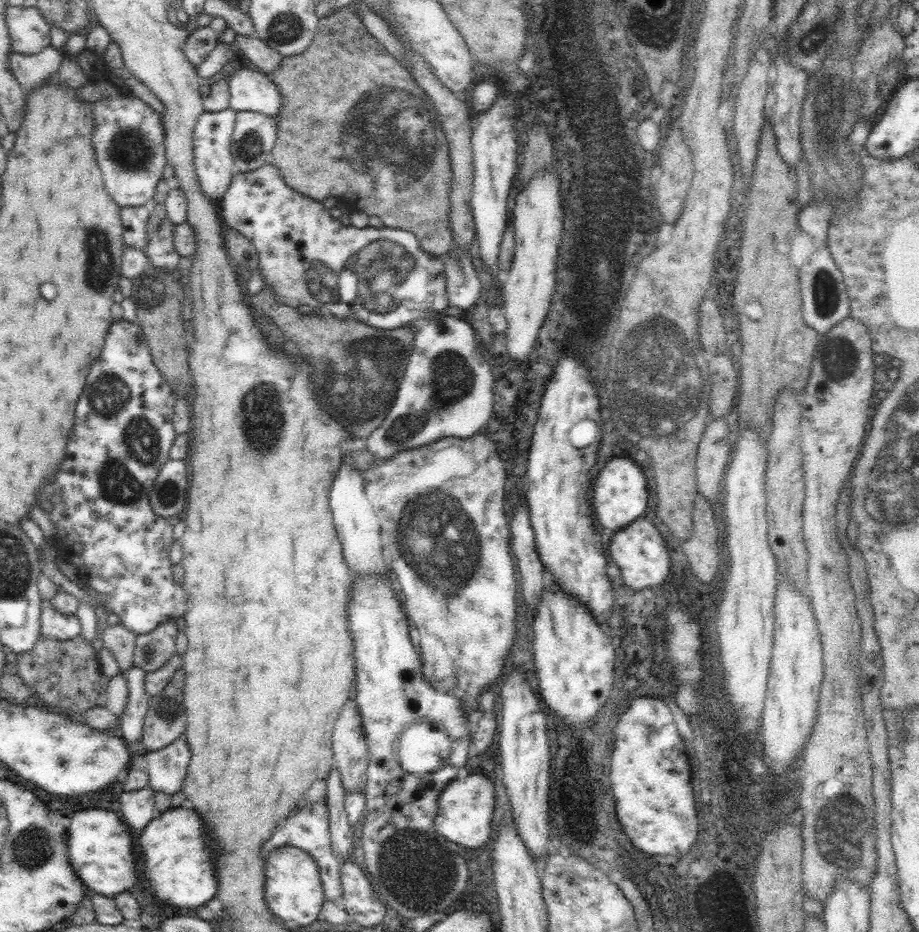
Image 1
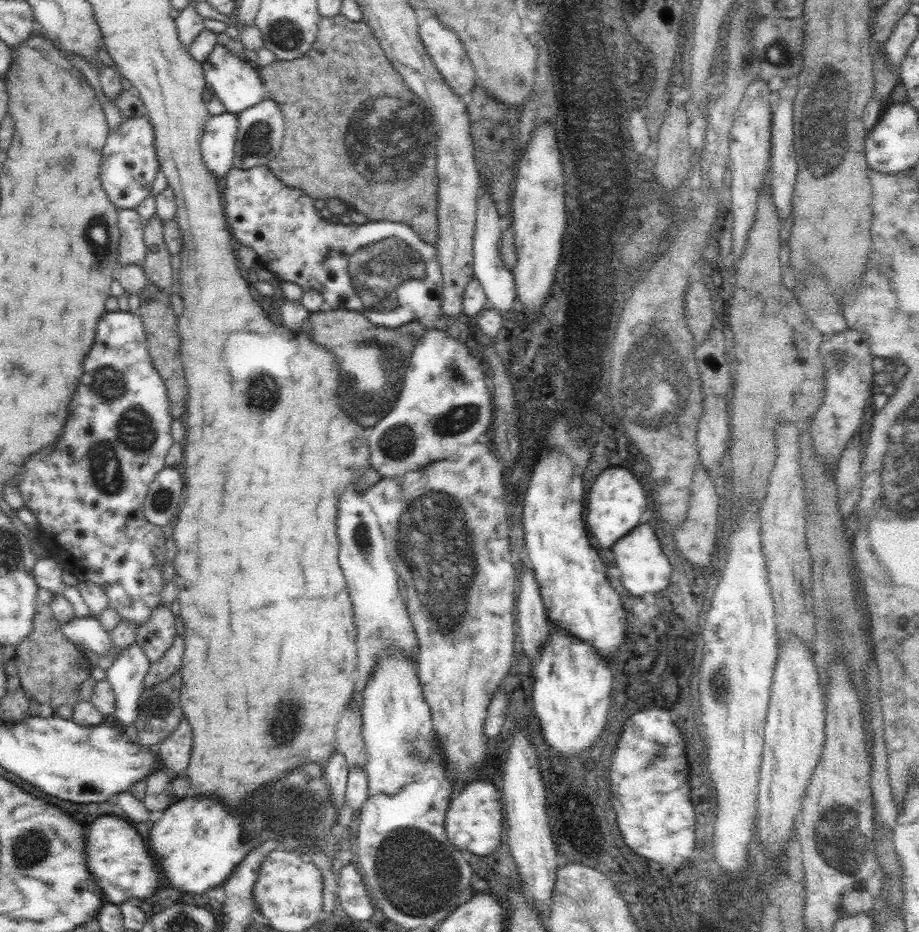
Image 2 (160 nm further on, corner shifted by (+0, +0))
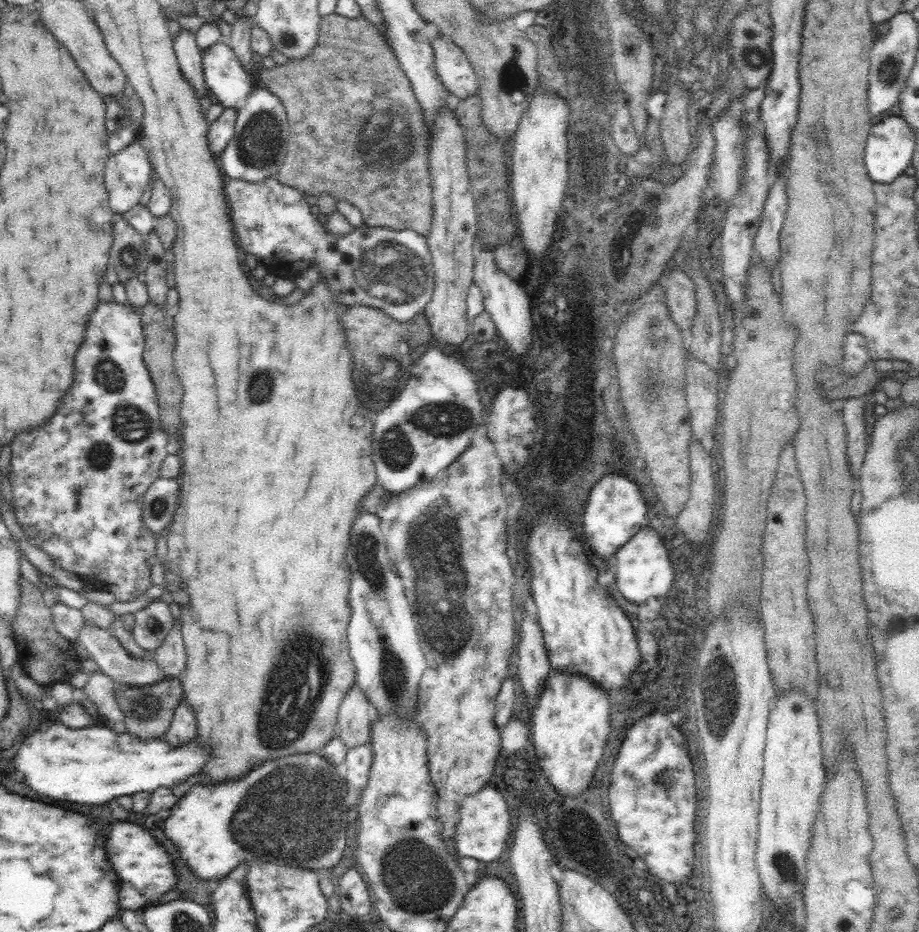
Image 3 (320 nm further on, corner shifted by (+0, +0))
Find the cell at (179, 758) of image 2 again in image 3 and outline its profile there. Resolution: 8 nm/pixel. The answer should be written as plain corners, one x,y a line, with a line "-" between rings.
182,698
175,708
172,724
168,727
165,739
168,744
178,747
196,738
196,715
188,699

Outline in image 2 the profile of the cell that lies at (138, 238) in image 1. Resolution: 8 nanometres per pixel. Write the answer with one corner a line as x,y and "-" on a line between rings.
135,209
118,210
118,228
120,229
120,265
145,263
146,246
143,237
143,224

